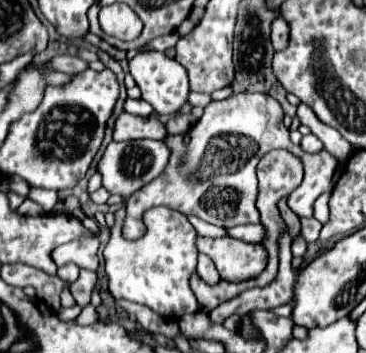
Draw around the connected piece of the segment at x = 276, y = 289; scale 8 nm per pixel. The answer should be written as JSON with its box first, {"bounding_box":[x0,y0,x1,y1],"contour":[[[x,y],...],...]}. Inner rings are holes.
{"bounding_box":[208,233,296,325],"contour":[[[288,233],[280,239],[280,269],[274,283],[268,287],[252,287],[236,295],[234,299],[218,305],[214,311],[208,313],[210,321],[216,325],[222,325],[224,319],[230,315],[248,311],[248,309],[276,309],[280,305],[294,301],[294,283],[296,283],[296,271],[292,269],[292,253],[290,253],[290,237]]]}

